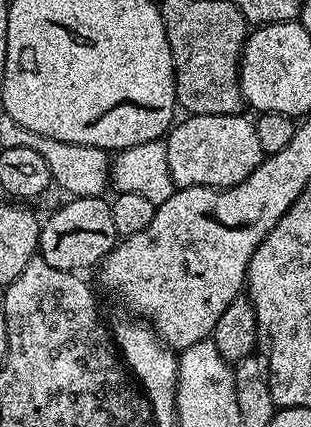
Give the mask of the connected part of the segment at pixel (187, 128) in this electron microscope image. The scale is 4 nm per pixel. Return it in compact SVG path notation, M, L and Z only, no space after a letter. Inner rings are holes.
M239 113L233 116L192 114L171 127L165 137L165 147L170 177L176 188L197 185L227 188L243 182L260 165L265 154L254 122L243 116Z

